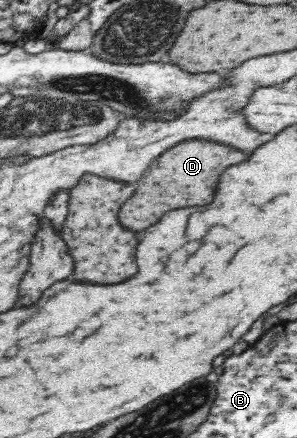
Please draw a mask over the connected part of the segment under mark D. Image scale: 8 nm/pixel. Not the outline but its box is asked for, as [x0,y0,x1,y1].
[120,140,246,232]

